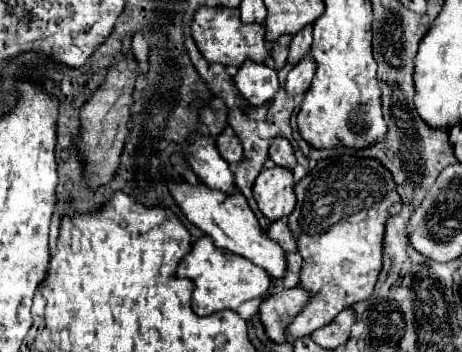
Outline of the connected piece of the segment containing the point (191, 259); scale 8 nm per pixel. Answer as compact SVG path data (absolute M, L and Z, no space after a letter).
M202 236L192 242L190 252L180 260L176 268L176 278L188 278L194 284L192 290L192 310L198 316L208 316L218 310L236 310L242 302L262 298L270 288L270 278L266 270L254 266L242 256L234 256L222 248L216 248L210 236Z

